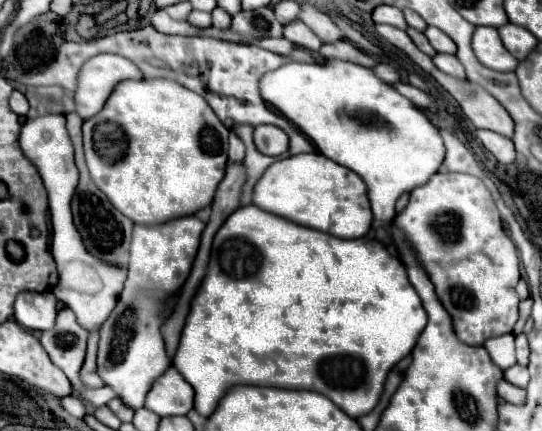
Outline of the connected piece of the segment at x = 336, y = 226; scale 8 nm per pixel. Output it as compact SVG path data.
M300 153L272 163L254 187L252 205L340 239L364 237L372 227L372 211L362 179L320 153Z

